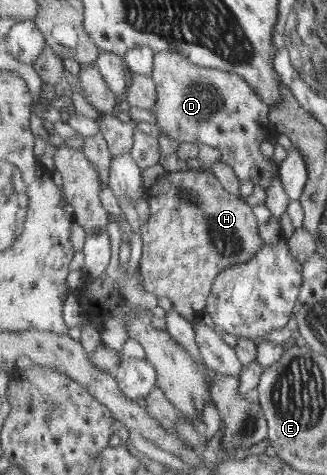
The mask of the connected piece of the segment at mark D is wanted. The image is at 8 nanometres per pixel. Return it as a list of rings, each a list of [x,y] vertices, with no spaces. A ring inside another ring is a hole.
[[[165,51],[155,53],[152,77],[157,85],[157,106],[152,109],[155,115],[154,125],[159,126],[161,132],[179,142],[196,144],[198,141],[205,147],[220,149],[221,159],[233,168],[239,180],[250,180],[265,191],[269,190],[269,187],[273,185],[275,175],[280,175],[280,163],[261,154],[263,140],[275,134],[269,118],[270,106],[253,90],[253,86],[241,74],[197,67],[179,52]]]

